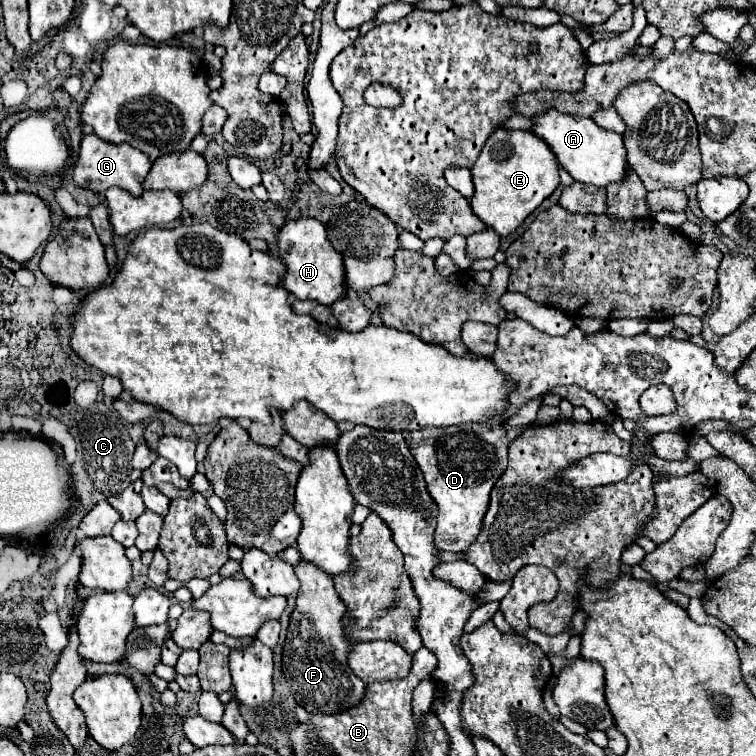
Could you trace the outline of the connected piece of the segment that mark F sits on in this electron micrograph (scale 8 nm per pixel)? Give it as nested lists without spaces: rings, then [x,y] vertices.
[[[300,561],[296,565],[296,575],[300,579],[300,591],[282,653],[284,675],[288,677],[288,685],[298,705],[308,713],[320,711],[326,715],[338,715],[338,711],[348,711],[360,705],[366,691],[366,683],[348,667],[348,651],[356,643],[346,637],[346,627],[342,623],[346,603],[338,597],[332,577],[312,563]]]

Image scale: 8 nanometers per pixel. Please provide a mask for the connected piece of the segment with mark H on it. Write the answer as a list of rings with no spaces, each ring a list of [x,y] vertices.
[[[296,219],[288,221],[278,231],[280,257],[286,263],[288,271],[282,277],[282,285],[296,295],[298,299],[314,299],[322,305],[330,305],[336,299],[344,299],[348,295],[348,283],[344,281],[344,259],[332,247],[326,225],[318,219]]]

